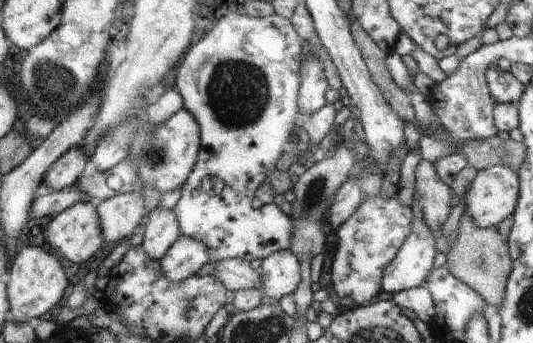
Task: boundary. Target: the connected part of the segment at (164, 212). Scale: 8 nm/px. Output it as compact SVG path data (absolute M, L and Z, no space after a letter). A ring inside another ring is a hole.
M155 208L145 223L144 238L140 243L151 259L159 260L167 255L174 243L182 236L174 209Z

